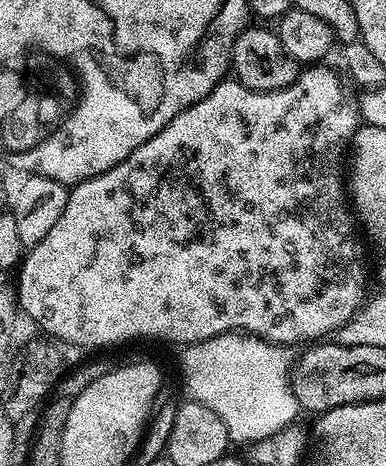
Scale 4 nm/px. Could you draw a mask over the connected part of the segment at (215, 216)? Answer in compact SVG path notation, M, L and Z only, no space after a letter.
M316 63L310 67L304 68L300 72L299 78L287 89L278 89L277 91L253 91L249 87L245 87L240 81L234 79L224 79L219 82L217 87L213 87L213 91L209 91L209 95L205 95L205 99L201 99L197 103L193 103L193 107L189 107L185 111L181 111L181 115L177 115L173 119L169 119L169 123L165 123L165 127L161 127L161 131L157 131L157 135L153 135L153 139L149 139L145 143L141 143L141 147L134 149L121 163L117 163L117 167L113 167L109 171L105 171L101 175L91 177L88 181L74 186L68 192L67 202L65 203L65 211L61 211L61 219L57 219L57 223L53 223L49 235L45 235L45 239L41 239L41 243L30 246L26 250L25 256L18 266L19 273L19 291L17 290L18 308L28 313L37 324L40 325L44 334L52 337L60 337L69 343L77 343L83 346L84 350L99 349L102 345L119 345L122 341L131 341L134 337L160 337L163 341L187 341L183 343L194 343L197 341L208 341L214 337L223 334L246 334L258 338L261 341L268 341L273 345L281 345L290 347L290 345L302 346L304 343L319 343L330 335L338 334L344 325L350 324L355 316L365 305L363 292L367 289L367 265L363 262L363 245L359 242L360 234L357 232L357 221L353 216L352 206L349 204L349 193L345 188L345 158L348 156L349 150L352 148L355 140L355 132L359 130L361 124L361 109L353 98L347 94L347 89L343 86L344 78L334 73L328 66L323 63Z

